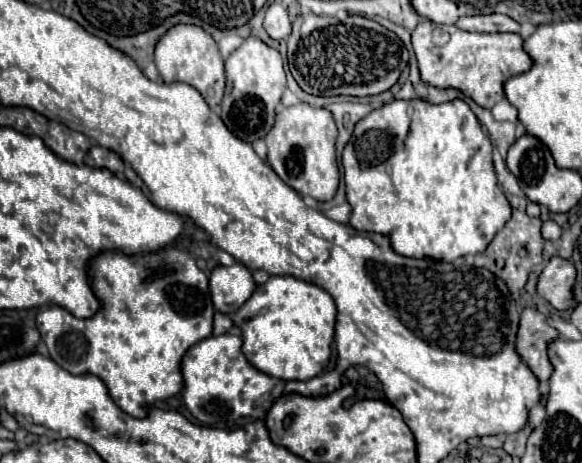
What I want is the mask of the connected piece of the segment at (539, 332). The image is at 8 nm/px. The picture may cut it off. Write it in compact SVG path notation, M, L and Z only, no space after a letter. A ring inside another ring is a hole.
M525 309L521 313L515 349L539 381L547 381L553 373L547 357L547 343L557 337L559 333L551 325L547 325L545 315L537 309Z

